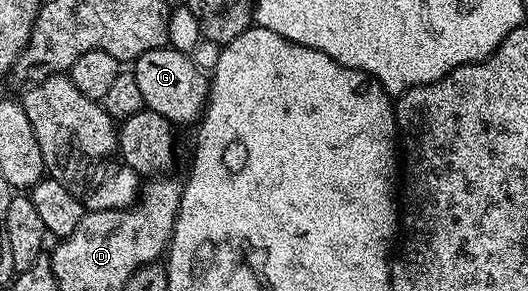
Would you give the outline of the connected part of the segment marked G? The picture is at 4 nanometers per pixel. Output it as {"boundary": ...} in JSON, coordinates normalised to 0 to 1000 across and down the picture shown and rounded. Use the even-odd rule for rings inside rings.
{"boundary":[[[309,158],[277,179],[254,216],[254,251],[261,275],[261,306],[269,313],[269,344],[278,375],[299,385],[322,423],[369,423],[384,395],[394,357],[396,258],[371,230],[371,213],[350,175],[328,172]]]}

